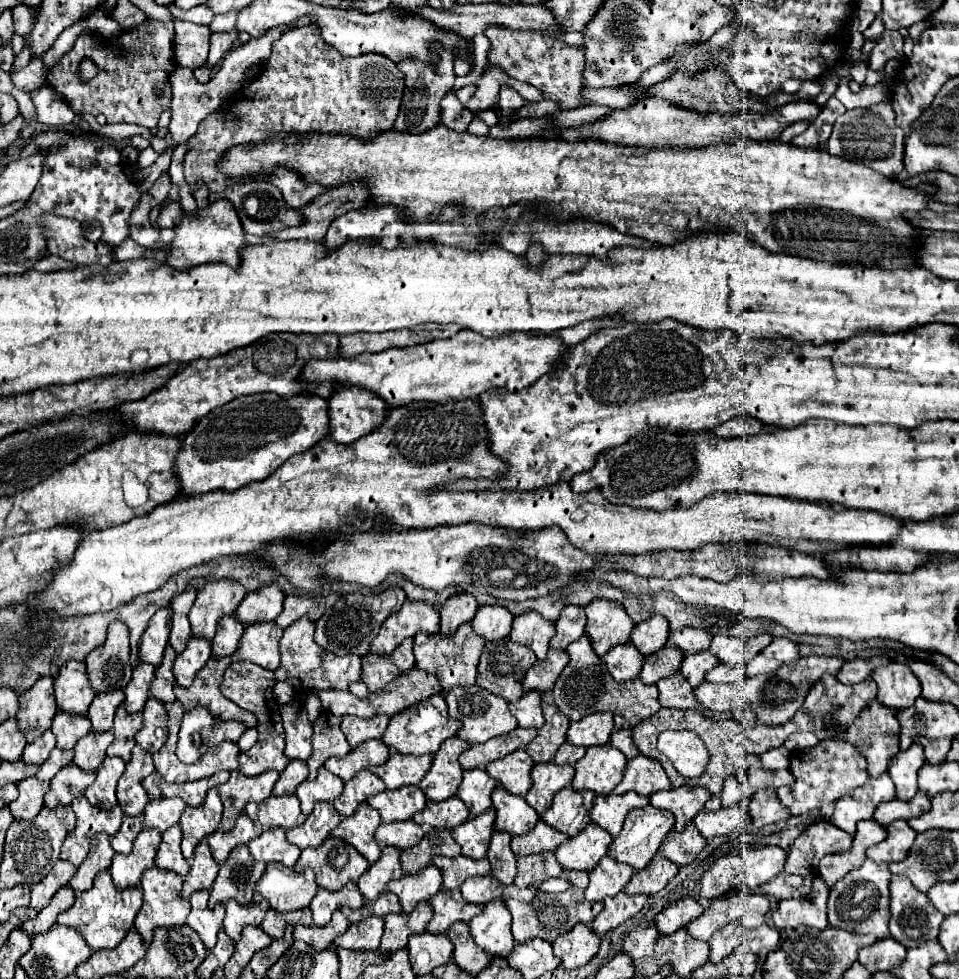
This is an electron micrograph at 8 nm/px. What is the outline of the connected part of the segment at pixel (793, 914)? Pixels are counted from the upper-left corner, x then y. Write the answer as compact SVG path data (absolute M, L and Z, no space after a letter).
M823 880L813 882L813 890L807 898L801 900L781 900L777 912L773 914L773 922L777 928L791 928L791 926L813 926L813 928L827 928L827 896L829 888Z

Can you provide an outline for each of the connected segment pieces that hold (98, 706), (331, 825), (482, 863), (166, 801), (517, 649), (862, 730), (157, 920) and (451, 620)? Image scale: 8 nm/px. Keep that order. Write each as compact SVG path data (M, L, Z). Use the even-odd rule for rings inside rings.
M121 690L117 692L103 692L97 694L93 704L89 706L89 720L93 724L93 732L107 732L113 728L113 716L115 708L125 700L125 694Z
M317 802L313 812L307 816L307 820L301 826L287 830L287 840L299 846L301 850L317 848L331 834L331 830L339 826L339 822L341 822L341 816L333 804Z
M435 856L433 864L441 870L443 888L447 888L447 890L459 888L471 876L487 876L489 870L491 870L487 858L473 860L473 858L467 858L467 856L455 856L455 858Z
M163 798L151 800L143 812L143 828L157 828L165 832L167 828L179 824L181 812L185 810L185 802L181 798Z
M511 640L485 642L477 666L477 684L507 702L517 702L525 694L523 676L535 660L531 648Z
M875 700L863 710L863 716L847 728L843 738L863 752L869 762L869 774L877 778L887 770L891 756L899 752L899 730L897 712Z
M157 866L149 868L149 870L143 874L141 890L143 890L145 898L143 898L141 910L139 910L137 916L135 916L135 924L133 924L133 926L135 926L135 930L141 934L145 946L151 944L151 940L153 940L153 930L155 930L155 928L185 924L185 920L187 920L187 916L189 916L189 910L191 910L191 904L189 904L189 900L181 898L181 886L183 886L183 878L181 878L179 874L161 870L161 868L157 868Z
M461 592L461 594L455 594L451 596L439 610L441 614L441 628L439 632L441 634L451 634L455 632L461 624L465 622L471 622L473 616L475 616L475 610L477 610L477 600L473 594L467 594L467 592Z

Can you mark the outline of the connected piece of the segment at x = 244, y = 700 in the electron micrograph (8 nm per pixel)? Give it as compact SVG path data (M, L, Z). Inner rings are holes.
M249 660L231 664L225 674L223 674L223 682L221 682L221 694L225 694L225 698L233 700L237 706L255 712L257 720L259 720L259 740L253 748L249 748L247 752L239 754L239 770L247 776L255 776L267 770L275 770L275 772L283 772L287 766L287 756L283 754L285 748L285 732L283 732L283 724L279 720L279 704L273 698L273 686L275 686L275 674L271 670L265 670L261 666L255 666Z

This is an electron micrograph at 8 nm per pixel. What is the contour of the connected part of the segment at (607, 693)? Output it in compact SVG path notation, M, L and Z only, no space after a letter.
M587 636L575 640L567 648L567 652L569 652L571 660L569 660L567 668L561 672L553 690L543 694L543 702L555 704L559 708L559 712L563 712L569 720L577 722L587 714L611 710L615 714L615 728L635 728L635 724L653 716L659 710L657 686L647 686L639 678L635 678L635 680L629 680L629 690L623 690L621 684L617 684L611 678L605 664L601 662L601 657L591 648L591 642Z

